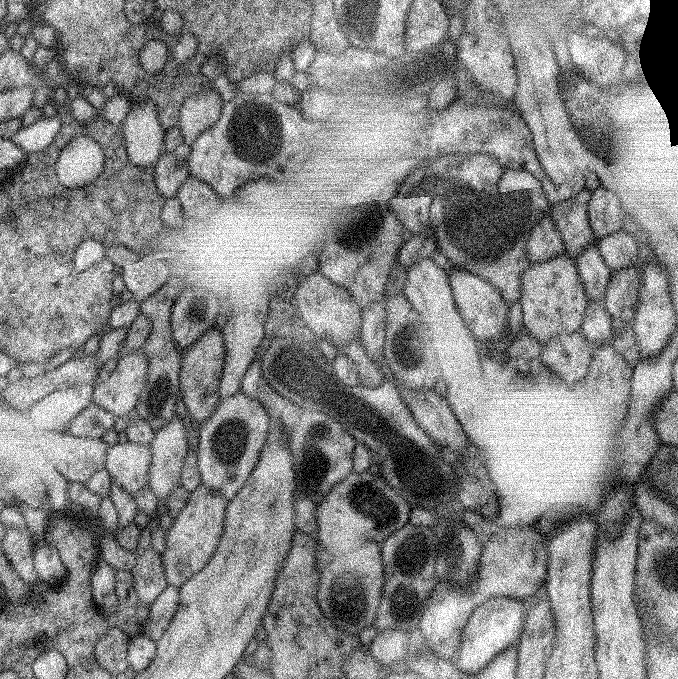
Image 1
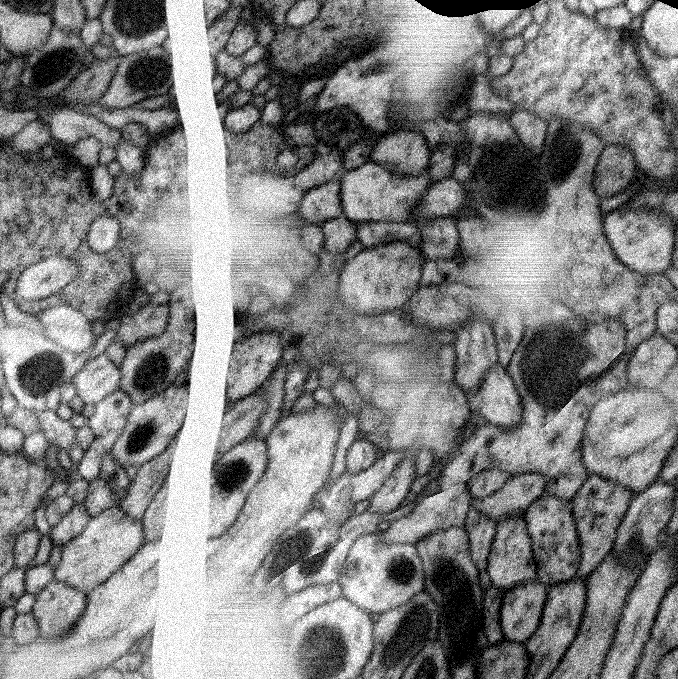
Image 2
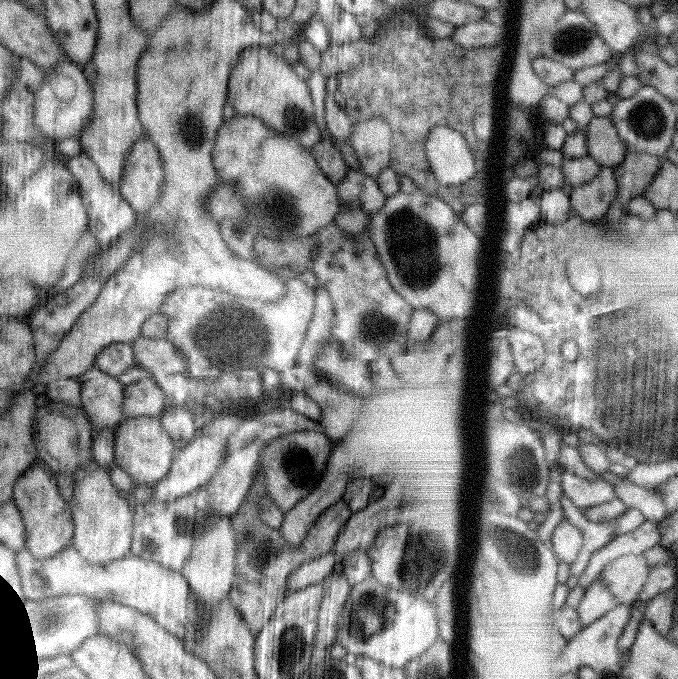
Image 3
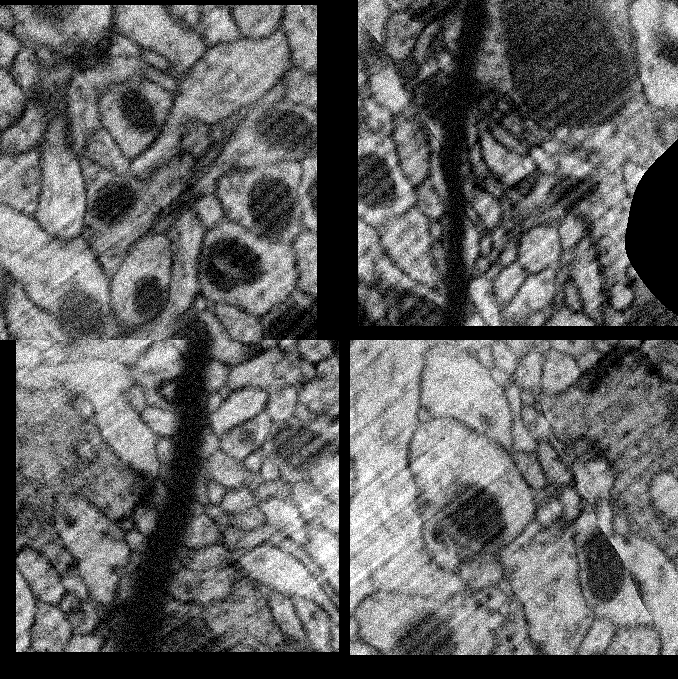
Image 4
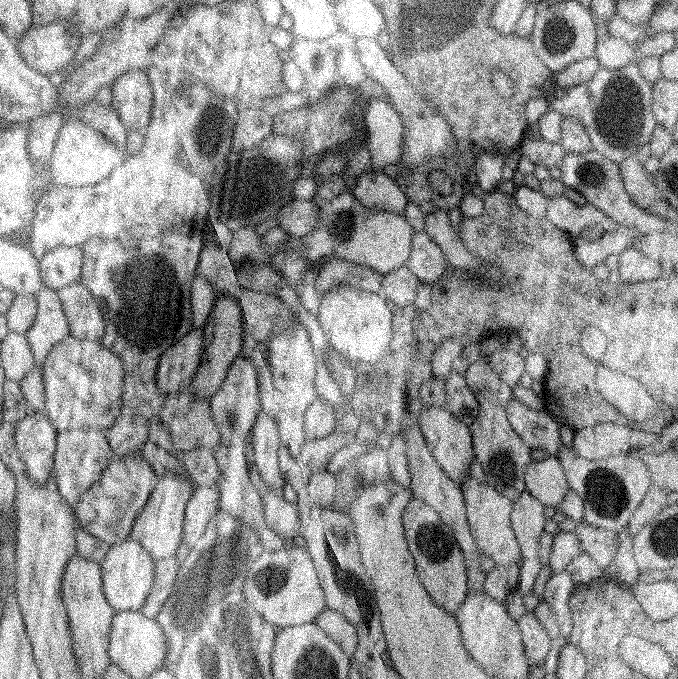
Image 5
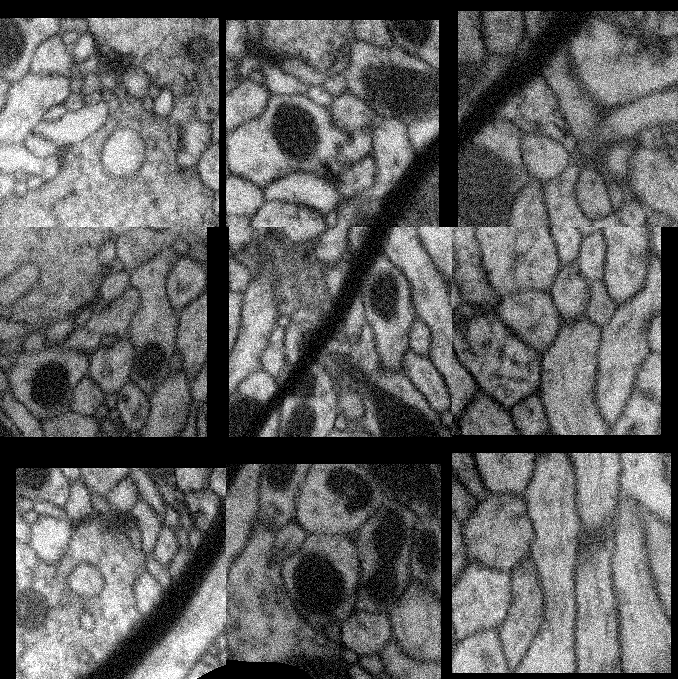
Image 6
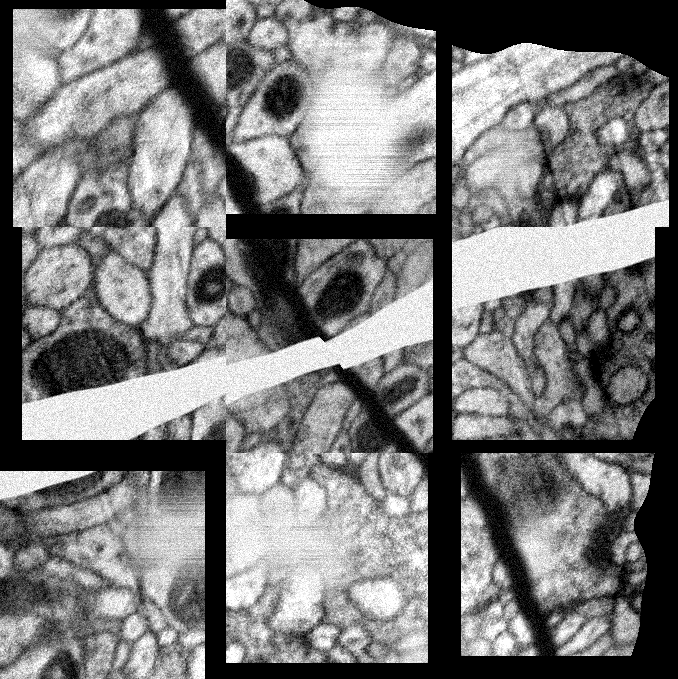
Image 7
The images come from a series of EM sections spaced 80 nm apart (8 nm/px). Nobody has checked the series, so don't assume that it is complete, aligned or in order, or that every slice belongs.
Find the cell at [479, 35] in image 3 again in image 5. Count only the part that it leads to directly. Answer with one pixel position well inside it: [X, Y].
[427, 134]

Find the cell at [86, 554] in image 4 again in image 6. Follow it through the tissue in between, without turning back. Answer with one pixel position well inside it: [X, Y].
[198, 135]

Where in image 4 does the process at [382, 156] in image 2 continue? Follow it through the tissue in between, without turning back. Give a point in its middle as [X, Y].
[47, 587]

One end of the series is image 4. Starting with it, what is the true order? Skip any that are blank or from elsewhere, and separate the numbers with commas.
4, 3, 7, 1, 6, 5, 2

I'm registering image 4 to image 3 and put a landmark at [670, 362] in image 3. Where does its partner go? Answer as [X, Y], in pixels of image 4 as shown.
[590, 33]

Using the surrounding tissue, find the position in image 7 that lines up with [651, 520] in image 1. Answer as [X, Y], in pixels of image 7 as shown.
[59, 43]

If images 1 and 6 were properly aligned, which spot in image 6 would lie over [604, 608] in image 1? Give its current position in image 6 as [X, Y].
[589, 582]

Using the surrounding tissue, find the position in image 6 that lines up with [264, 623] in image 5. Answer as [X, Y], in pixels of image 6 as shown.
[367, 533]

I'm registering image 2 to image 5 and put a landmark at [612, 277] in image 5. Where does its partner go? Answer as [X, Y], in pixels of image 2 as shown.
[103, 165]

